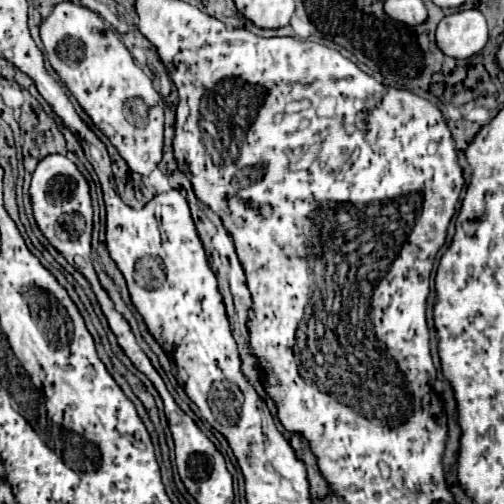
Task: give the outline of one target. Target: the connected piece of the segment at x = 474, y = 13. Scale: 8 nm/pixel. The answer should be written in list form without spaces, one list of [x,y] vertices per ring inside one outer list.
[[[460,10],[444,16],[436,30],[438,48],[456,60],[478,54],[488,42],[486,18],[480,10]]]

